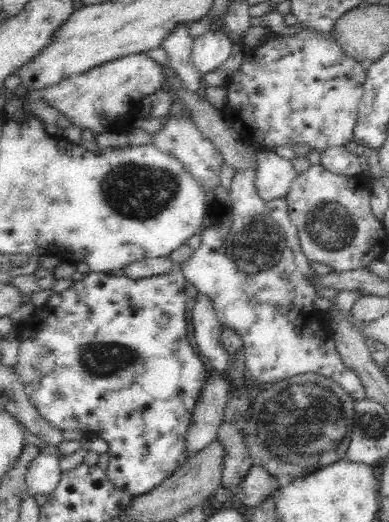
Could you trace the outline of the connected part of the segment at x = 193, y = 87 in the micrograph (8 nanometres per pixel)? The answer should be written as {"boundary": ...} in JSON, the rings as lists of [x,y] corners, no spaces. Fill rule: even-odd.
{"boundary":[[[185,22],[185,24],[177,24],[175,28],[171,28],[171,32],[167,32],[165,36],[163,36],[163,40],[159,42],[159,47],[165,51],[165,57],[167,57],[167,64],[170,65],[171,68],[174,68],[174,71],[177,73],[179,80],[184,82],[184,86],[190,90],[190,92],[196,93],[197,90],[202,92],[202,86],[199,85],[201,82],[201,73],[193,66],[191,62],[191,50],[194,42],[194,38],[190,35],[190,24],[192,22]]]}

